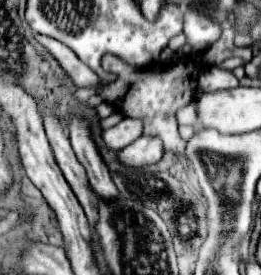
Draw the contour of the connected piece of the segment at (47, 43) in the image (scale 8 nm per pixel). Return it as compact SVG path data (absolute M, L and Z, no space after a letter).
M34 33L34 37L52 57L56 57L56 61L62 65L62 69L66 71L66 75L72 79L72 83L76 87L98 87L100 85L98 75L94 71L90 71L90 67L86 67L74 55L74 51L70 51L70 47L66 47L64 43L58 43L56 39L38 35L38 33Z

